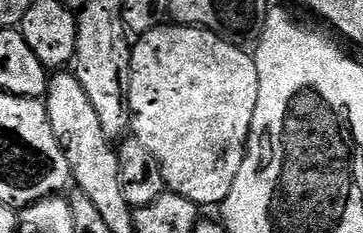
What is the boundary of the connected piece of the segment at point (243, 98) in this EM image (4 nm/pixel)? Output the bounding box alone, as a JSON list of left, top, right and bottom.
[128,23,258,207]

